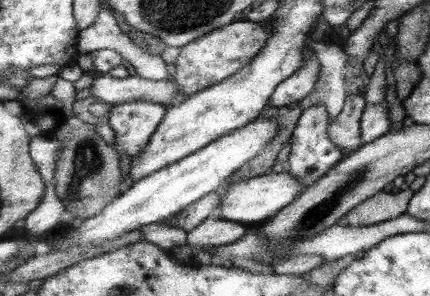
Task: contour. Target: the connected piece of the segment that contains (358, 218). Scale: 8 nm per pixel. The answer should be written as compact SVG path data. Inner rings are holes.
M410 188L396 194L380 191L352 208L346 215L348 223L351 226L367 226L402 216L407 211L413 195L414 191Z

